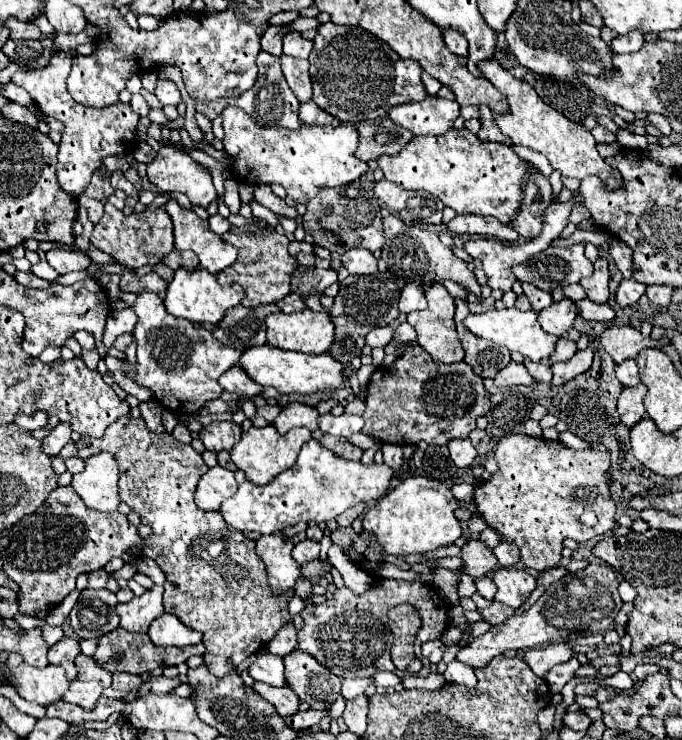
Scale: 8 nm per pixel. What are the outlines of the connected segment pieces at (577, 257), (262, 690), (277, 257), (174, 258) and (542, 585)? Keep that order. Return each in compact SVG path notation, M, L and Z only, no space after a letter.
M585 245L547 247L543 253L529 257L525 263L513 267L517 281L533 283L535 287L553 293L555 289L591 277L593 263L585 257Z
M255 681L253 683L253 689L263 697L267 699L281 717L289 717L297 711L297 705L299 705L299 697L289 689L289 687L273 687L269 683L263 683L263 681Z
M265 231L265 233L225 233L223 239L239 249L239 257L235 265L223 269L217 275L217 281L223 285L239 283L245 291L245 299L241 301L243 307L257 307L263 303L273 303L277 299L283 299L289 295L291 285L291 269L295 269L297 259L289 257L287 245L289 239L285 235L279 235L277 231Z
M173 249L167 257L163 257L161 263L167 265L167 267L171 267L171 269L177 269L177 267L193 269L193 267L199 265L199 259L195 257L193 251L177 251L177 249Z
M553 567L553 569L547 569L547 571L543 571L539 577L537 577L537 587L535 587L535 591L529 595L529 599L527 599L527 603L523 603L519 609L515 609L515 613L513 615L519 615L519 613L523 613L523 611L527 611L535 601L537 601L537 597L551 585L551 583L555 583L555 581L559 581L559 579L563 579L567 575L567 571L565 571L565 567Z

